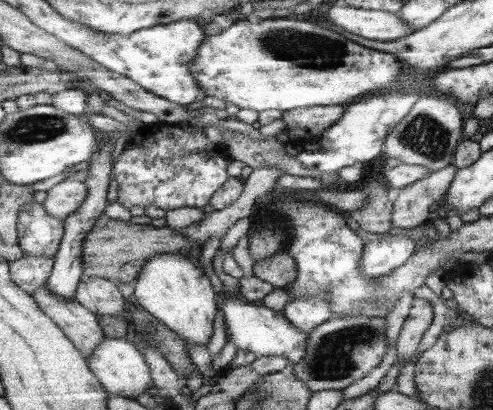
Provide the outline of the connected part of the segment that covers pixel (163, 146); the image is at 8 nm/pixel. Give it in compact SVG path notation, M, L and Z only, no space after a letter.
M167 122L145 125L131 136L114 164L114 176L118 183L118 202L127 209L133 205L155 205L165 211L180 207L205 207L209 205L218 189L230 179L227 173L229 157L233 157L222 144L209 141L203 129Z

